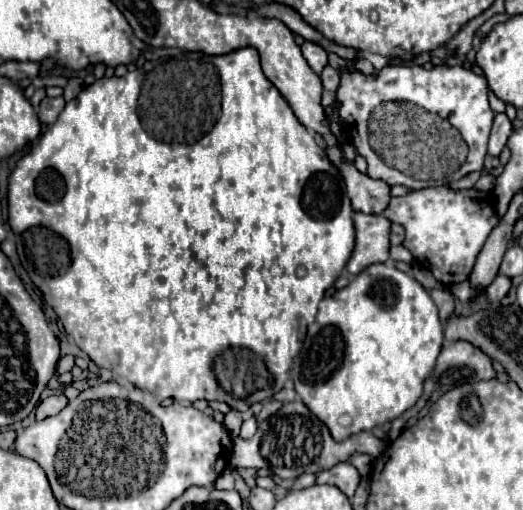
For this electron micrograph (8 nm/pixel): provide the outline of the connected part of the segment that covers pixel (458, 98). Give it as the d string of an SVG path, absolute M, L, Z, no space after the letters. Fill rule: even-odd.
M443 64L433 66L431 70L425 70L421 66L385 66L377 74L363 74L355 68L343 68L343 70L339 70L339 74L341 74L341 84L335 92L335 98L339 102L339 110L337 110L339 120L347 128L349 140L355 146L357 154L361 154L367 160L367 176L369 178L383 180L387 184L403 184L409 190L419 190L419 188L427 188L427 186L457 182L459 178L467 176L469 172L483 170L483 160L487 154L487 140L489 140L489 132L491 132L491 124L493 124L493 110L489 108L489 100L487 100L485 76L477 76L469 68L463 68L463 66L443 66Z

